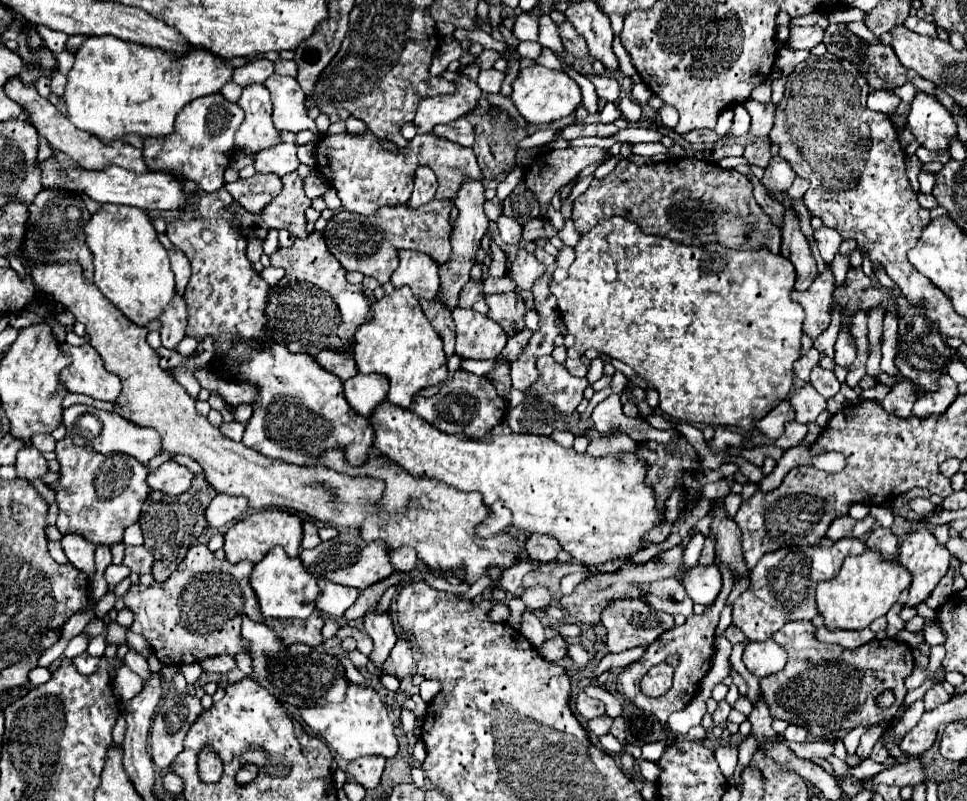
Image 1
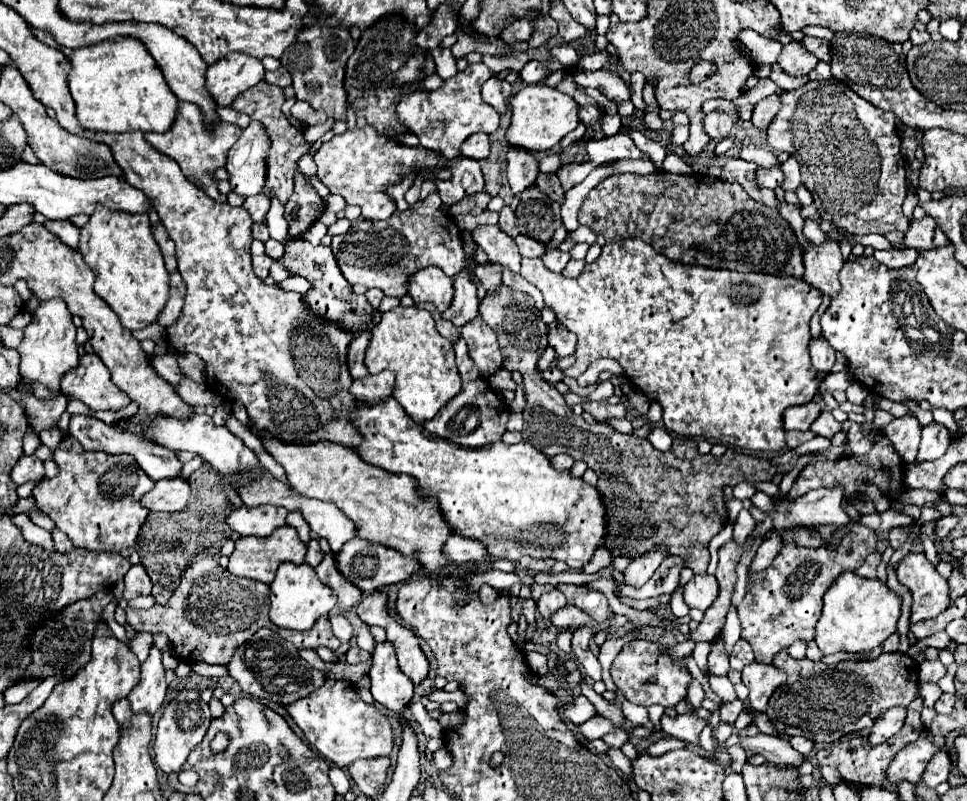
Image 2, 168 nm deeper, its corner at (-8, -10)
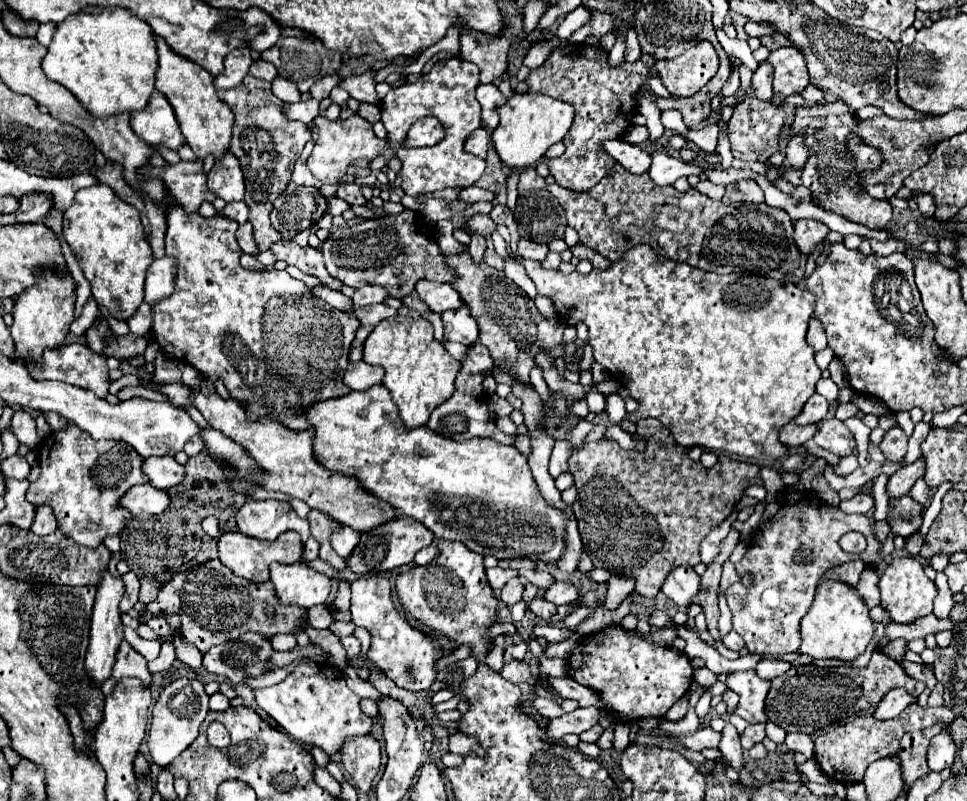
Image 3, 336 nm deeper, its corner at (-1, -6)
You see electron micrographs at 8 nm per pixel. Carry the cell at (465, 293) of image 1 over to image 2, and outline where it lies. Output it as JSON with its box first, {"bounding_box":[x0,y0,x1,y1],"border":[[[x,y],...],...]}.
{"bounding_box":[474,263,502,291],"border":[[[484,263],[484,265],[478,265],[478,269],[474,269],[474,273],[480,277],[482,285],[486,291],[494,291],[494,287],[498,287],[502,281],[500,281],[500,275],[502,271],[498,269],[496,263]]]}

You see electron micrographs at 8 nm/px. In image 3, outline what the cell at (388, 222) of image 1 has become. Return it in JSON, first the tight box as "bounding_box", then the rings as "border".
{"bounding_box":[321,209,455,299],"border":[[[405,209],[399,215],[365,219],[353,227],[335,227],[321,245],[327,271],[345,285],[355,289],[361,285],[379,285],[397,299],[407,297],[419,279],[455,283],[455,273],[447,267],[435,233],[427,235],[417,219],[419,213]]]}

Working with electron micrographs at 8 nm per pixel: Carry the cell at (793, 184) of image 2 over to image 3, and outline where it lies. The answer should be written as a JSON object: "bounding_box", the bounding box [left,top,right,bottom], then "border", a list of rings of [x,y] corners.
{"bounding_box":[779,137,807,171],"border":[[[795,137],[787,143],[787,149],[785,149],[785,161],[783,165],[779,167],[781,171],[789,171],[789,169],[801,169],[807,161],[807,149],[803,145],[803,137]]]}

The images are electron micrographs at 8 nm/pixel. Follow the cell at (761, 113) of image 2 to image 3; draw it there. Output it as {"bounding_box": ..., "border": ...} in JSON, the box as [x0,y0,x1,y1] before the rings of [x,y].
{"bounding_box":[751,61,773,99],"border":[[[765,61],[759,65],[759,69],[753,73],[751,89],[755,91],[755,95],[759,95],[759,99],[773,97],[773,67],[771,67],[771,63]]]}

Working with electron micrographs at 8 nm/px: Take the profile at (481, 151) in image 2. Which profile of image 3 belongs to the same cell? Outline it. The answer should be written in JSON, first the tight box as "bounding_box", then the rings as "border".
{"bounding_box":[465,127,489,157],"border":[[[481,127],[481,129],[475,129],[475,131],[469,135],[469,139],[467,139],[467,143],[465,143],[465,151],[467,151],[467,153],[473,153],[473,155],[477,155],[477,157],[485,157],[487,145],[489,145],[489,131]]]}

